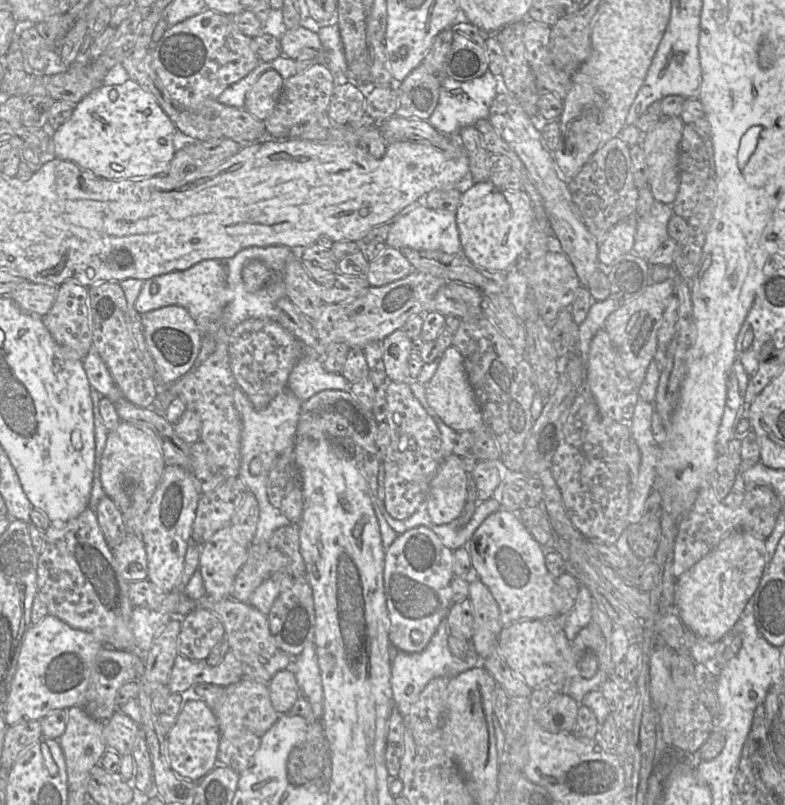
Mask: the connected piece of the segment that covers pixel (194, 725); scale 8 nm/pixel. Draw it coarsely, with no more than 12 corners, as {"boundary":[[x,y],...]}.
{"boundary":[[187,698],[167,733],[171,768],[200,781],[217,760],[214,711]]}

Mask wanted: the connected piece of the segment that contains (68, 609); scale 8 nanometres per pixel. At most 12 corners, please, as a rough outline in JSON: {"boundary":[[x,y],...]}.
{"boundary":[[94,511],[52,522],[48,614],[138,652],[134,606]]}

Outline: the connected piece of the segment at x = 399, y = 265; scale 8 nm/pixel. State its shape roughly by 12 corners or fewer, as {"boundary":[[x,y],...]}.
{"boundary":[[387,246],[369,262],[365,278],[380,287],[407,276],[402,251]]}

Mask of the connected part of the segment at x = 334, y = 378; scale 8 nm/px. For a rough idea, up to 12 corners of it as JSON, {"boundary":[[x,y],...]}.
{"boundary":[[306,353],[287,388],[303,403],[323,390],[350,391],[322,358]]}

